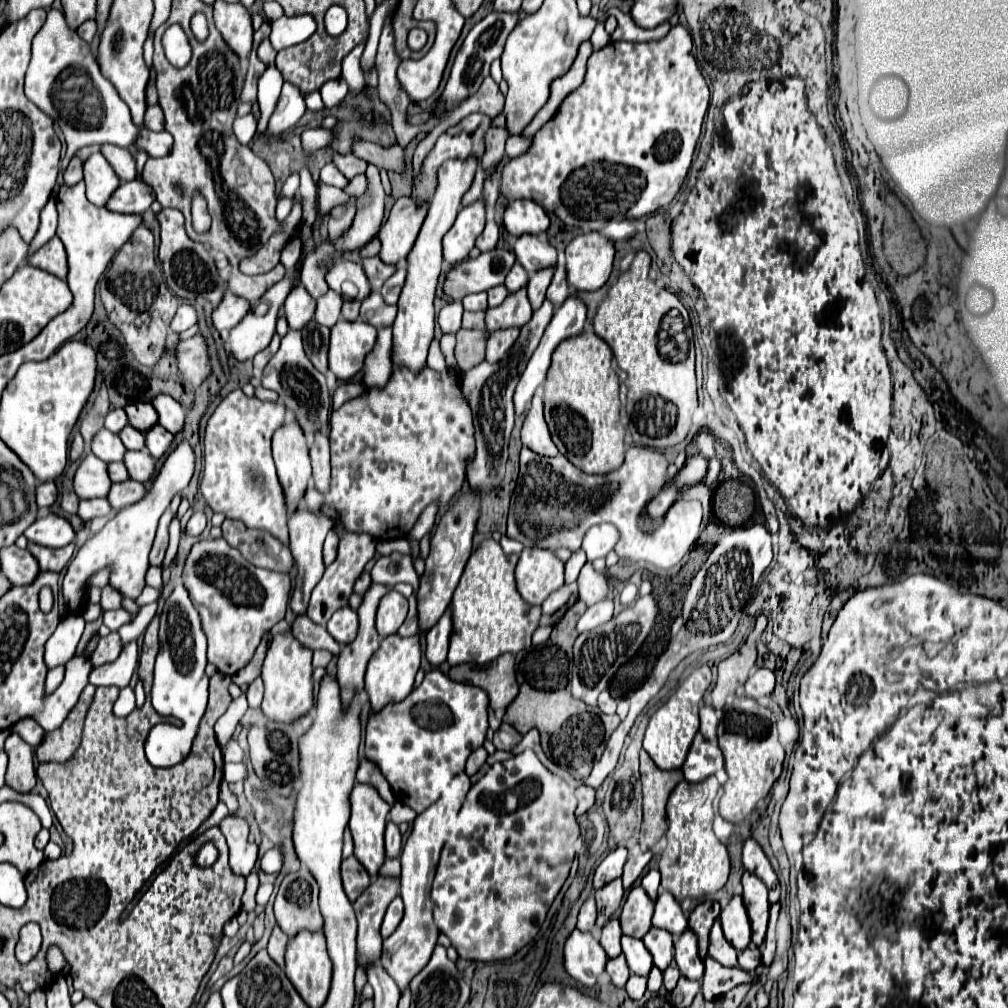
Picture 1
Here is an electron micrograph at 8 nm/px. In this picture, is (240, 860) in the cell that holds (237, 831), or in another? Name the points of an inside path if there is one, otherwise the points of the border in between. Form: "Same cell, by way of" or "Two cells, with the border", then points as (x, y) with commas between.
Same cell, by way of (240, 846)

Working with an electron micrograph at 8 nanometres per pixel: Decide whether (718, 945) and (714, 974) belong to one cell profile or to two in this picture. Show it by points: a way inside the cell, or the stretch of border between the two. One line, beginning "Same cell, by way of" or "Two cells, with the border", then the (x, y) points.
Two cells, with the border (708, 956), (711, 956), (725, 967), (738, 966)

